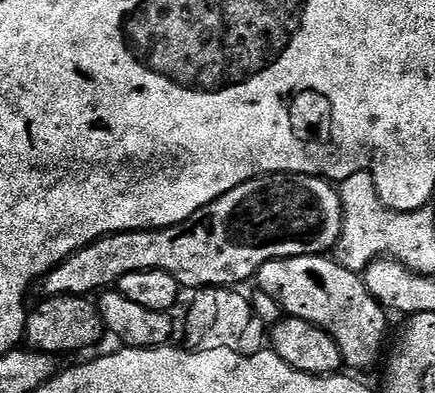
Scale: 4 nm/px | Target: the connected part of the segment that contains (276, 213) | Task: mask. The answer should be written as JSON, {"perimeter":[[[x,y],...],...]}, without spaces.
{"perimeter":[[[281,171],[275,175],[257,175],[254,179],[244,181],[244,185],[236,185],[236,189],[228,189],[216,201],[212,201],[206,207],[202,207],[192,217],[188,217],[183,223],[178,223],[175,227],[155,227],[153,231],[120,231],[116,235],[103,235],[95,243],[90,243],[87,247],[82,247],[75,255],[70,255],[62,263],[57,263],[51,267],[49,273],[41,280],[42,295],[49,297],[52,295],[81,295],[89,296],[89,291],[93,293],[101,292],[103,289],[110,289],[117,284],[124,273],[136,273],[140,269],[160,269],[164,273],[172,273],[176,281],[183,288],[192,287],[199,289],[204,287],[233,288],[234,283],[242,283],[245,279],[253,280],[257,276],[258,270],[268,261],[273,259],[287,259],[288,257],[304,257],[305,255],[326,255],[333,252],[338,245],[338,237],[342,232],[342,199],[338,195],[338,187],[331,180],[323,179],[321,175],[293,175],[287,171]]]}

